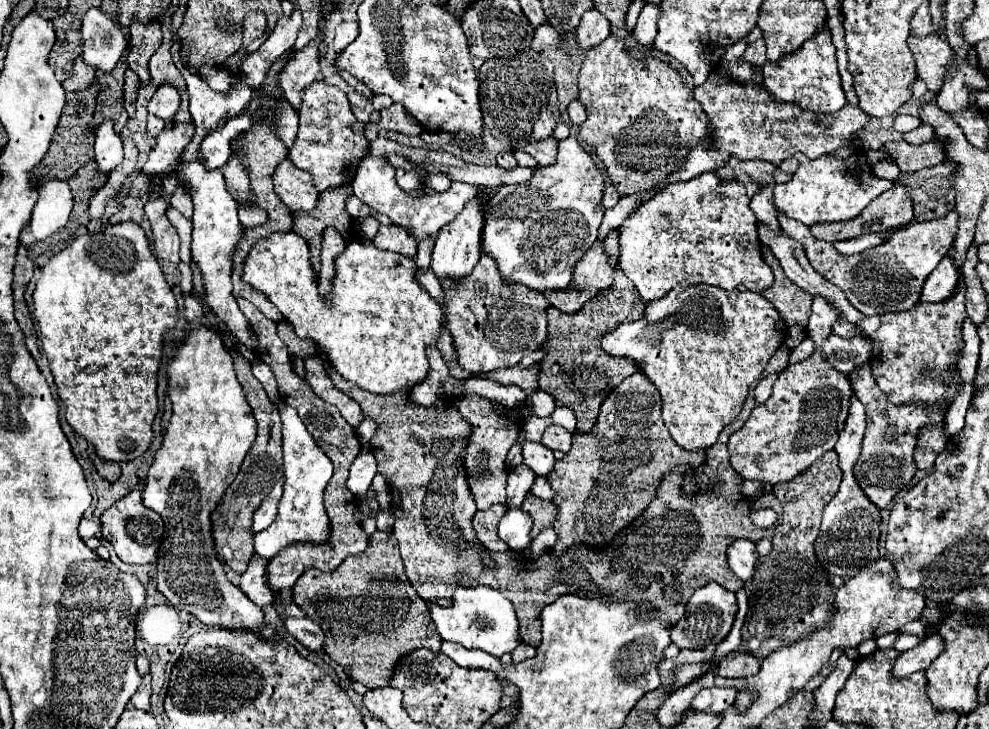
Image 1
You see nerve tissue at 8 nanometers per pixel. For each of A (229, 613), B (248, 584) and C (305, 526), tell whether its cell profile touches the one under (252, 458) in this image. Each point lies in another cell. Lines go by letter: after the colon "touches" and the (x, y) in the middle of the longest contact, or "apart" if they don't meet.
A: touches (241, 463)
B: touches (248, 562)
C: touches (281, 439)

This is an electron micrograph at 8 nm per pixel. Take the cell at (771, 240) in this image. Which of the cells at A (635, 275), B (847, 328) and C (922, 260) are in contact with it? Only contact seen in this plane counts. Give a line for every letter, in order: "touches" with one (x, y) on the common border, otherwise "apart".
A: touches (757, 233)
B: touches (848, 321)
C: touches (820, 274)

